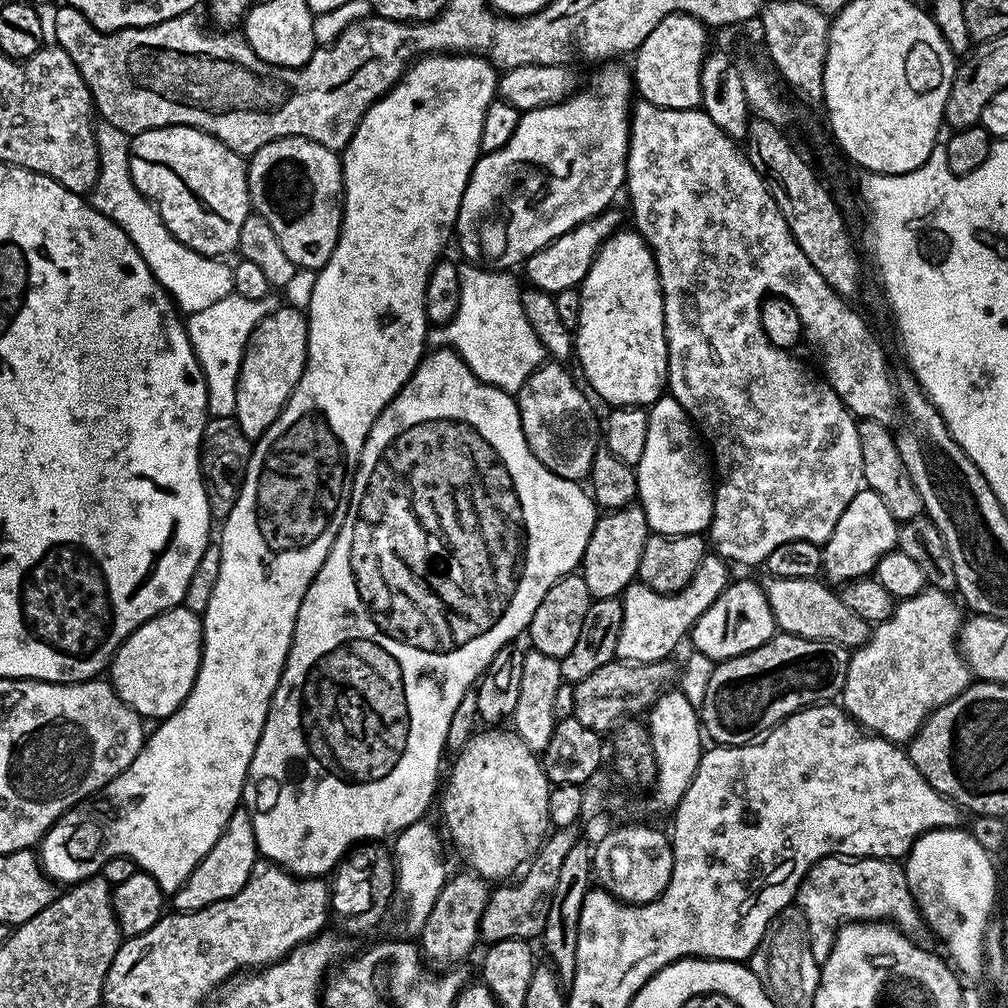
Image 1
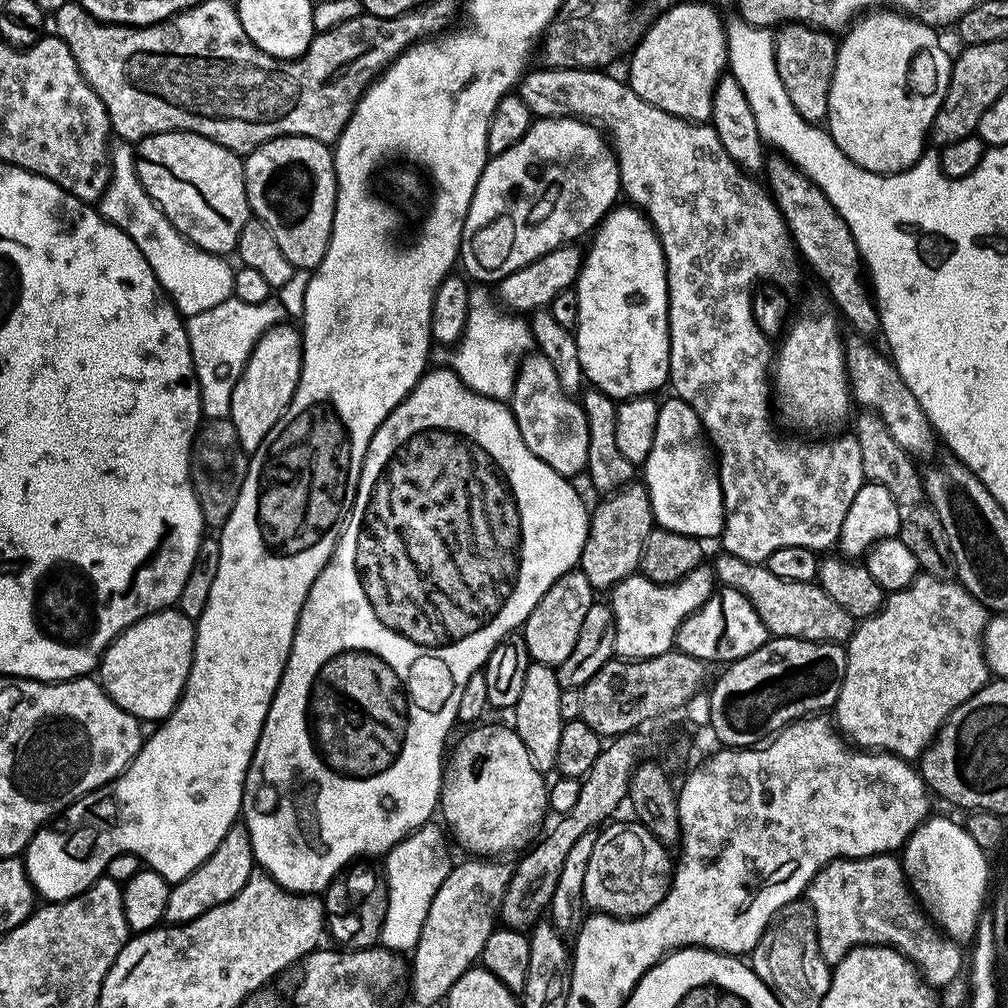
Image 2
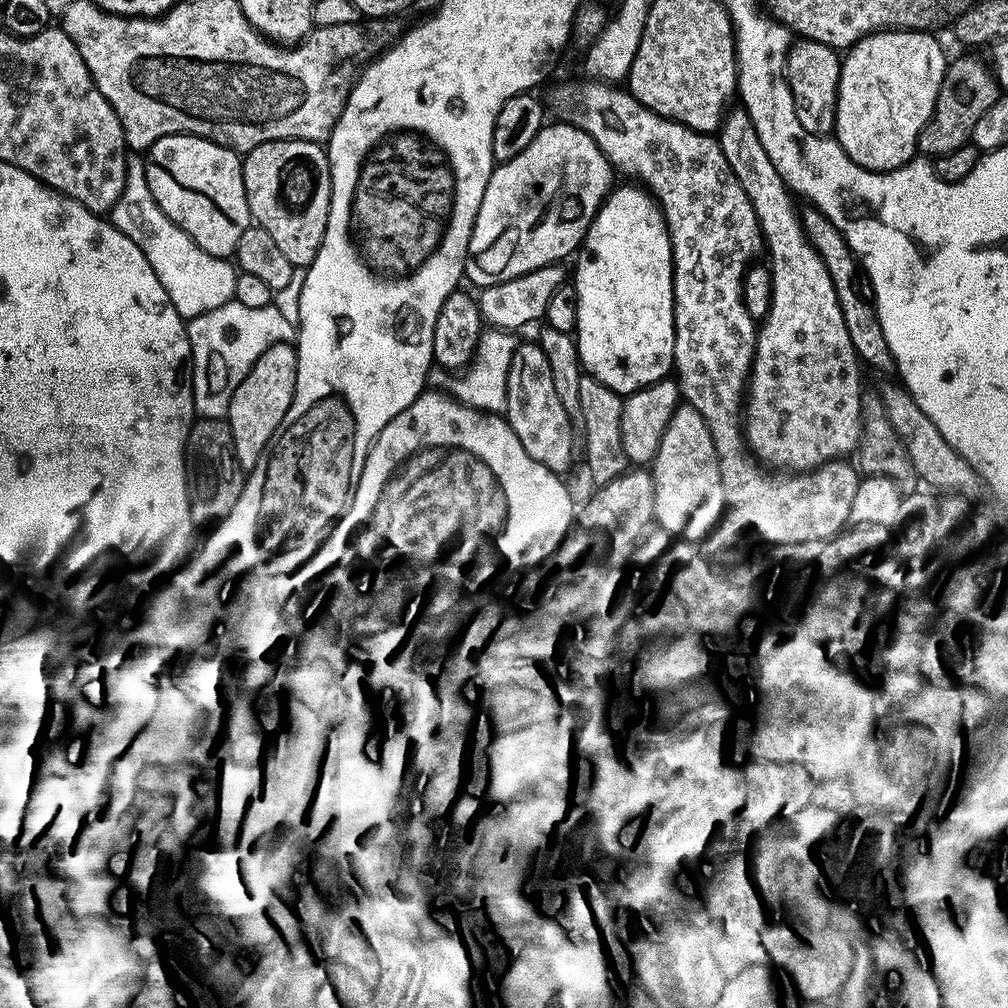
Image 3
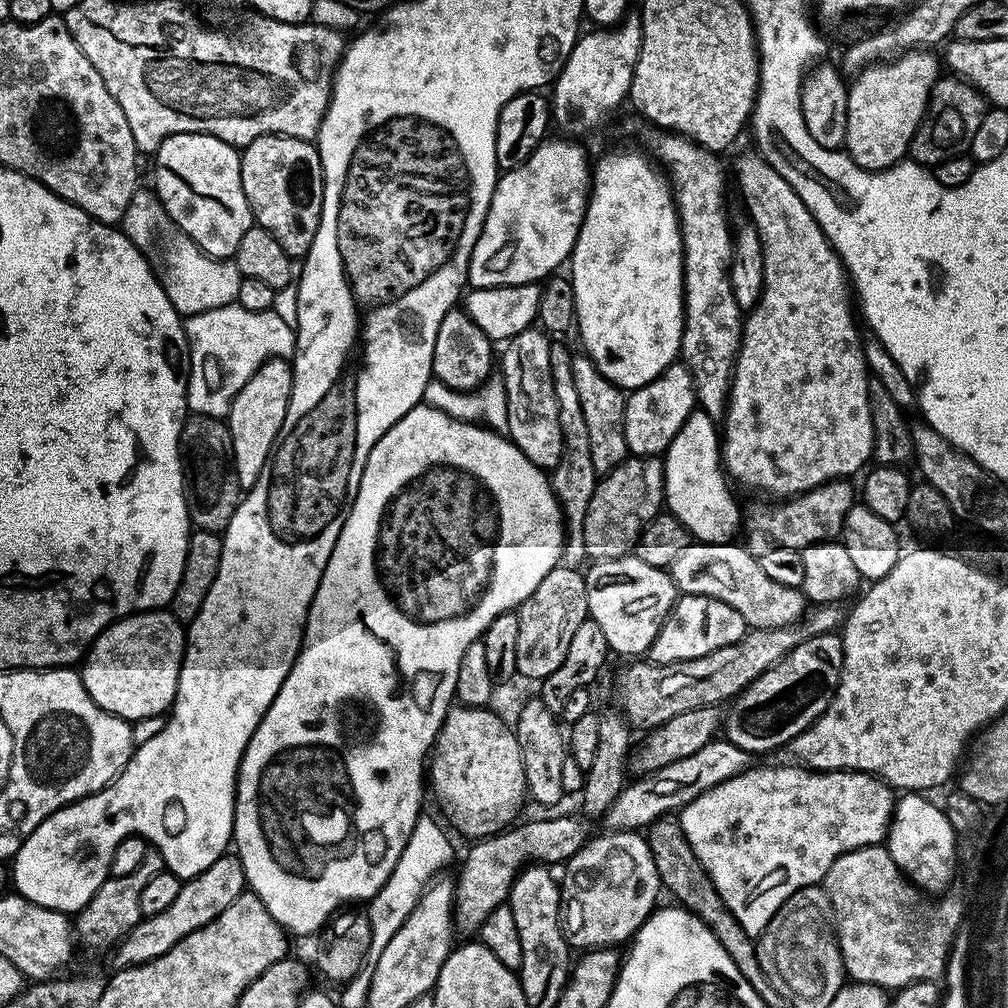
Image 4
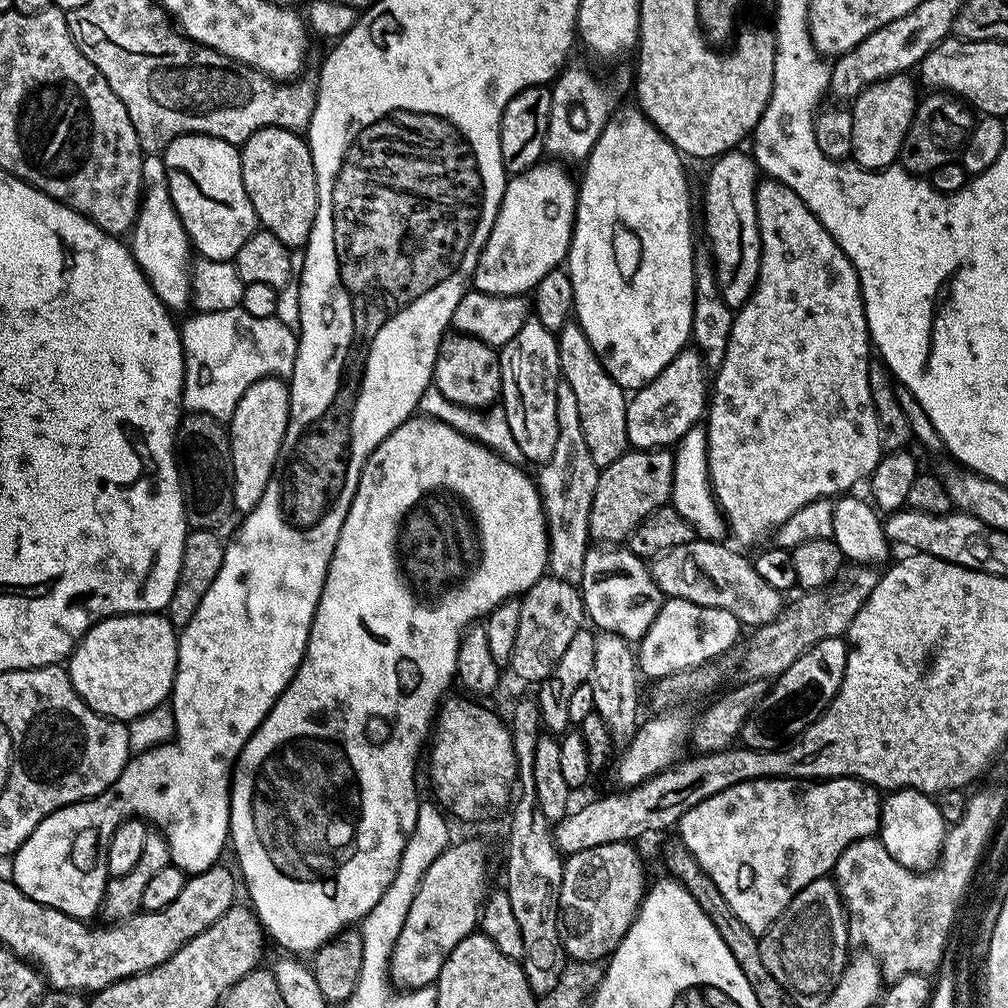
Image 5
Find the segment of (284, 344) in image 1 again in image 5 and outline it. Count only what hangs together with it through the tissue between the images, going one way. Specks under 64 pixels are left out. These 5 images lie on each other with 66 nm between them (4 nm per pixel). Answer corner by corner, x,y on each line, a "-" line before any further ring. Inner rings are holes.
266,375
255,380
238,399
230,417
230,431
234,446
236,463
236,481
240,499
252,502
265,491
267,482
274,472
278,459
280,443
284,440
284,431
288,421
288,407
292,401
292,382
287,376

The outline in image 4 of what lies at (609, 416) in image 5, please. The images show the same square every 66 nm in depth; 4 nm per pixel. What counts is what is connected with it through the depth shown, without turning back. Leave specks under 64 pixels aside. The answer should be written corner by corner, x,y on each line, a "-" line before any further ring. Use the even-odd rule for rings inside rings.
587,354
573,355
572,369
574,386
578,390
578,398
582,401
582,415
586,418
586,430
590,433
590,462
594,462
594,470
598,474
606,474
617,468
630,455
624,433
626,396
600,373
598,366
594,366

